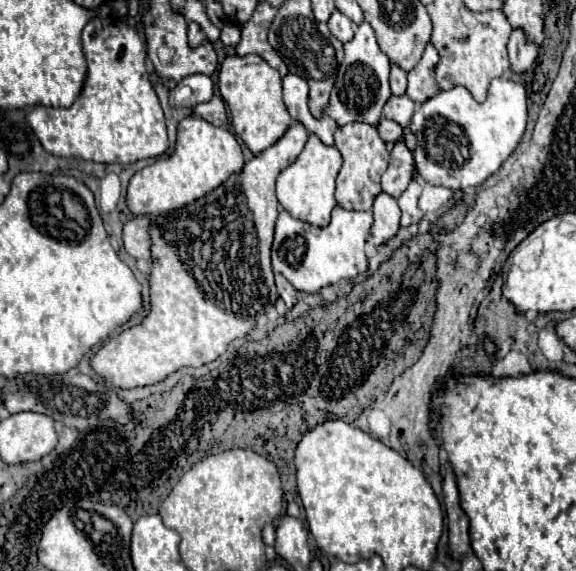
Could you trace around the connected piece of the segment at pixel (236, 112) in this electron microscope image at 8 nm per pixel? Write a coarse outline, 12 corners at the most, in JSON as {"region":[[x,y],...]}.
{"region":[[258,55],[226,57],[218,89],[254,155],[296,123],[282,75]]}

